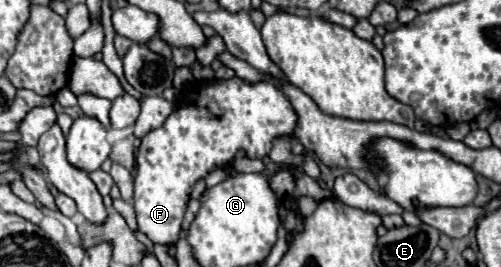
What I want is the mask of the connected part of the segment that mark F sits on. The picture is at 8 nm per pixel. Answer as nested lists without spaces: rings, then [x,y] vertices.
[[[238,76],[230,80],[210,80],[198,82],[176,104],[172,114],[160,128],[150,130],[138,148],[136,154],[136,176],[134,176],[134,208],[138,218],[138,228],[144,232],[152,242],[158,244],[174,244],[180,238],[182,220],[188,208],[190,192],[194,184],[206,178],[212,170],[222,166],[232,166],[236,154],[240,150],[246,152],[248,158],[264,158],[270,154],[276,138],[296,138],[294,130],[298,124],[296,110],[292,108],[290,100],[280,92],[280,88],[272,82],[258,80],[256,84],[244,84]]]

